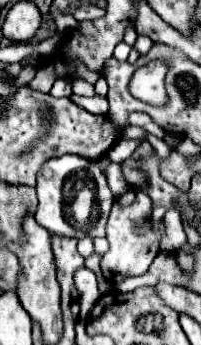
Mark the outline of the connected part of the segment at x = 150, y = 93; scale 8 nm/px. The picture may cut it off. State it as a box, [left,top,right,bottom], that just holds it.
[129,59,167,107]

